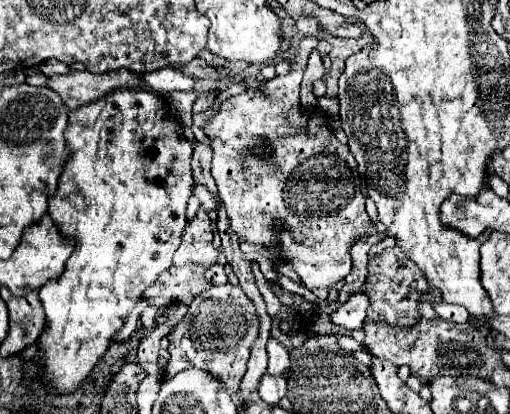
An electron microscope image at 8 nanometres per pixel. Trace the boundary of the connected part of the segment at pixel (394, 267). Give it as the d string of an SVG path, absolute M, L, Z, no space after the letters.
M399 245L385 249L377 257L369 259L369 277L365 281L365 293L371 297L371 307L367 311L365 321L381 321L395 327L411 327L419 321L417 301L441 301L439 291L427 285L419 267L407 259Z

